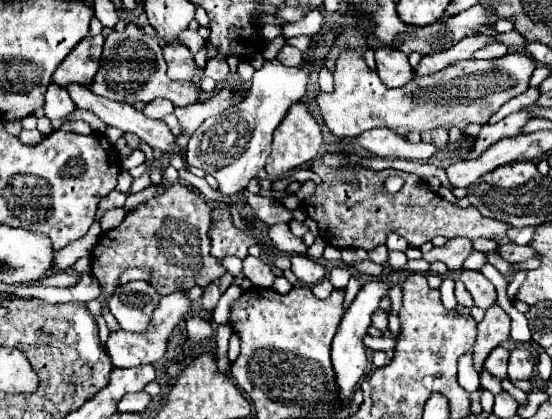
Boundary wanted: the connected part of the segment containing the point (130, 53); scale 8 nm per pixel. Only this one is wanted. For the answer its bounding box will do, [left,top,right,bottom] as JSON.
[87,22,199,106]

